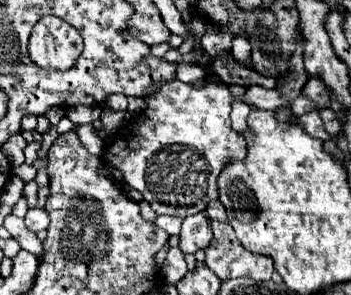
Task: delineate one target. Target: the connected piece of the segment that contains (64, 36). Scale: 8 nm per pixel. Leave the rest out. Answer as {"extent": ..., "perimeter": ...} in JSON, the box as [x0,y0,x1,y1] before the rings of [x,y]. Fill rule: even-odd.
{"extent":[29,17,83,71],"perimeter":[[[43,17],[31,33],[29,55],[49,71],[67,71],[75,65],[83,49],[81,35],[59,17]]]}

